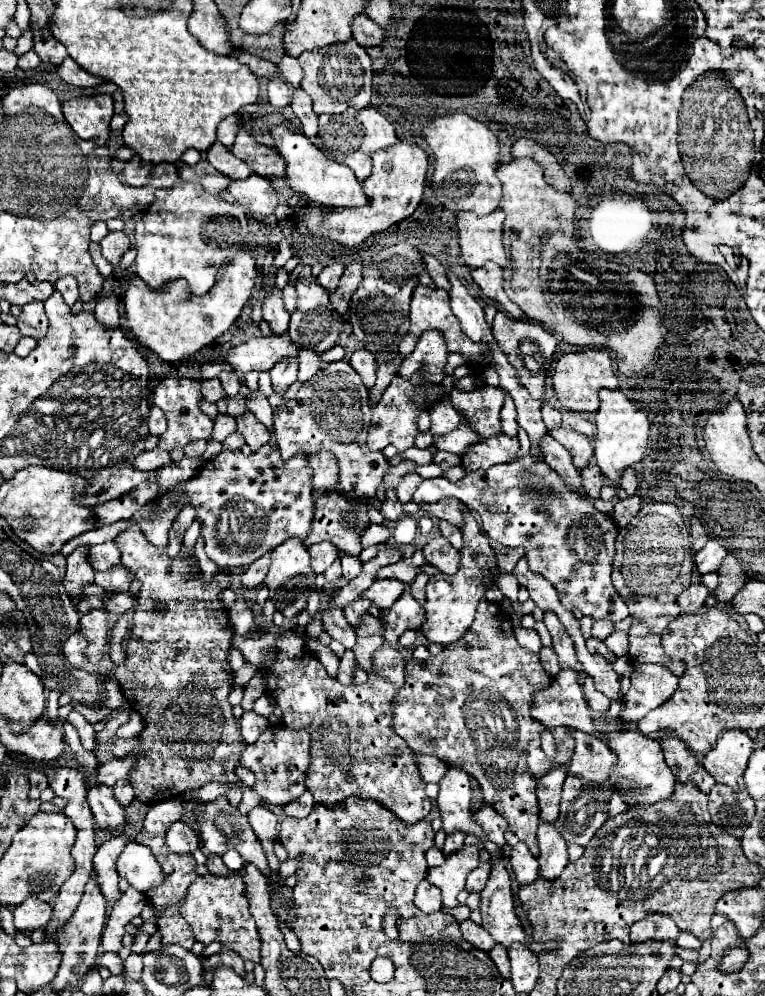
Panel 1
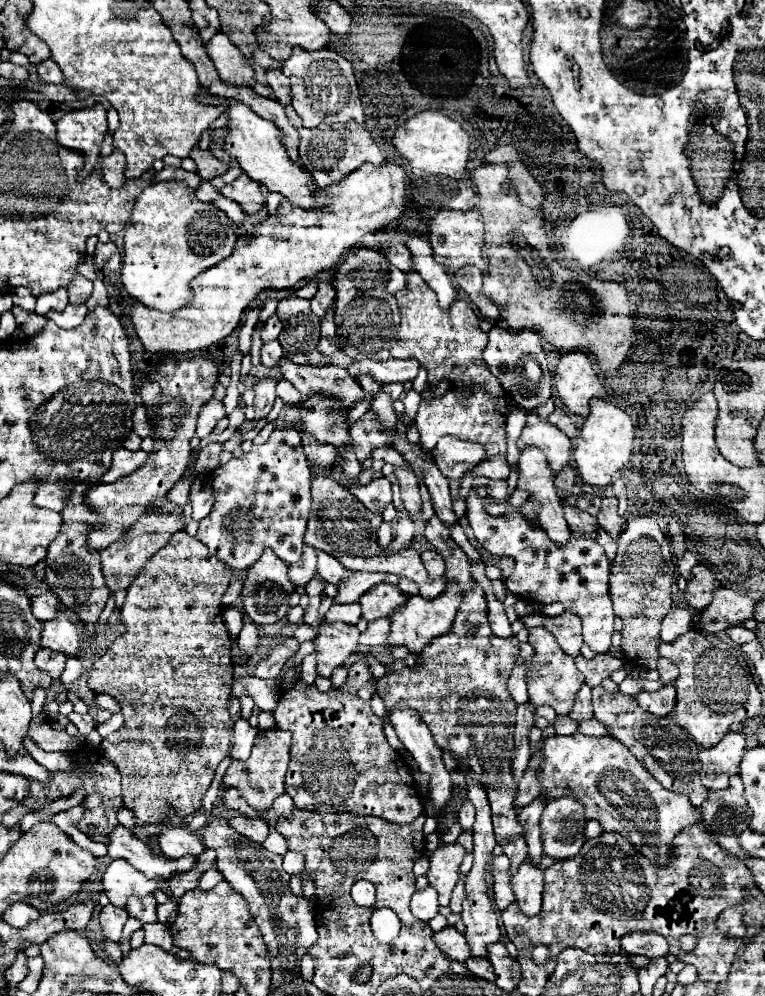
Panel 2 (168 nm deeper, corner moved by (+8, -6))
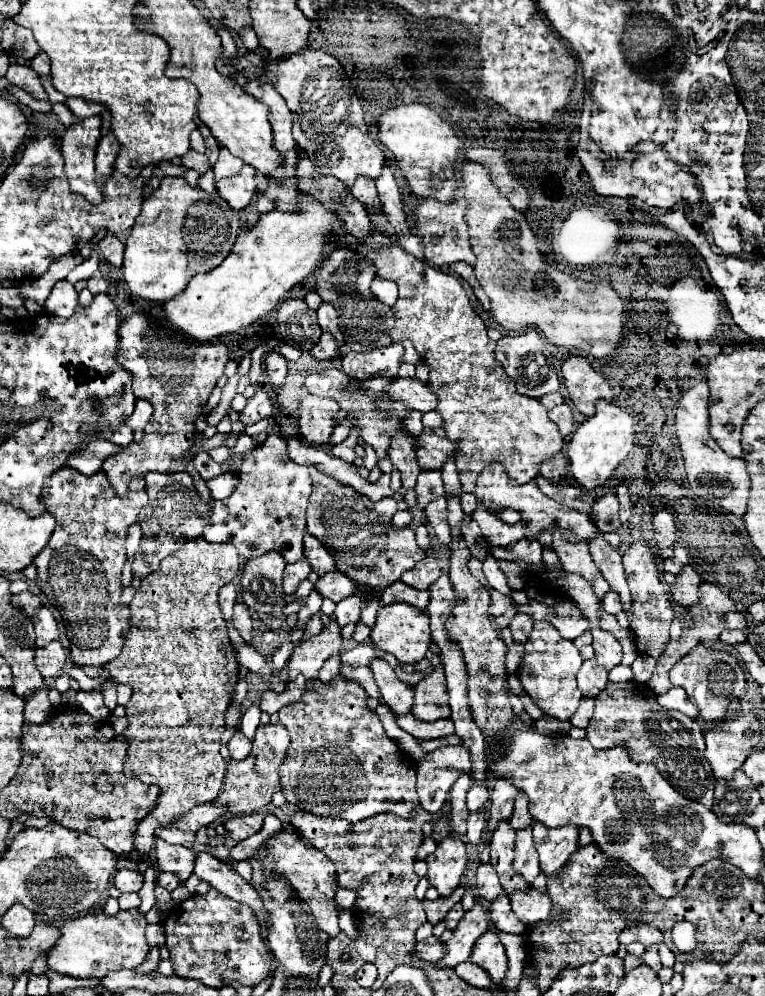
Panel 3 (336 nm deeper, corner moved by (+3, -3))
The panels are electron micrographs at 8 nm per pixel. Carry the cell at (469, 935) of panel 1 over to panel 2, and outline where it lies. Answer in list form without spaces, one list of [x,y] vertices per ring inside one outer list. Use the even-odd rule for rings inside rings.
[[[444,927],[442,931],[434,933],[434,943],[452,961],[464,963],[464,959],[470,957],[470,947],[466,943],[466,937],[458,933],[454,927]]]

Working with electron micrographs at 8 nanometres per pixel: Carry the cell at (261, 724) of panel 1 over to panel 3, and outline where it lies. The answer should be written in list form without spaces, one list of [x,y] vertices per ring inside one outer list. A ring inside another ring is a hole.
[[[237,730],[233,734],[233,738],[227,742],[227,748],[229,748],[233,760],[241,760],[241,758],[249,756],[249,752],[251,752],[251,740],[247,740],[241,730]]]

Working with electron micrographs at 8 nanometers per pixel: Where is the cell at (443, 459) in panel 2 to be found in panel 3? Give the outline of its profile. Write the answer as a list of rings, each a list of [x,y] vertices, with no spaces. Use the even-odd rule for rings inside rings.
[[[425,428],[421,438],[421,448],[415,448],[417,462],[425,470],[441,470],[443,464],[457,454],[457,442],[445,436],[443,428]]]

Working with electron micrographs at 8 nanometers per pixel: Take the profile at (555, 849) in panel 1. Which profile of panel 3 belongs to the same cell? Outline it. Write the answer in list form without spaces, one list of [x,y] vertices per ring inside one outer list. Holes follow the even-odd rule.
[[[529,886],[527,890],[517,890],[509,894],[513,912],[523,924],[533,924],[537,920],[545,920],[551,914],[551,900],[543,892]]]

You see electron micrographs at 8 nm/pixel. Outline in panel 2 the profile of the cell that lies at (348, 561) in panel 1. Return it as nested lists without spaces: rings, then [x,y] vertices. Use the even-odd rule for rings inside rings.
[[[318,551],[316,555],[318,555],[316,575],[318,575],[318,577],[322,577],[326,583],[336,585],[336,583],[342,579],[342,575],[344,575],[344,571],[346,571],[346,569],[340,565],[340,561],[338,561],[338,559],[334,559],[332,555],[328,555],[328,553],[324,553],[324,551]]]

